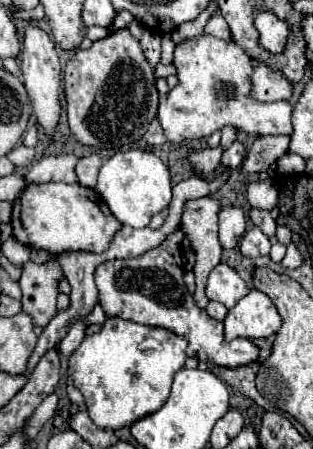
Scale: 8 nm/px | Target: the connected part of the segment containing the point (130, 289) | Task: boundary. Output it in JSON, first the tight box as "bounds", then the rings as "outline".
{"bounds":[95,229,259,367],"outline":[[[177,229],[173,235],[169,235],[159,247],[143,253],[141,257],[135,259],[115,259],[115,261],[107,261],[103,265],[97,267],[95,271],[95,283],[99,289],[99,305],[103,307],[107,317],[123,317],[135,323],[143,323],[143,325],[153,325],[153,327],[163,327],[169,329],[177,335],[185,335],[189,345],[187,345],[187,357],[195,357],[199,361],[209,361],[213,365],[221,365],[221,367],[241,367],[241,365],[249,365],[251,361],[257,359],[259,349],[249,341],[249,339],[233,339],[233,341],[225,341],[223,339],[223,323],[211,319],[203,309],[195,307],[193,303],[193,295],[187,291],[185,283],[183,283],[183,253],[181,253],[181,239],[183,239],[183,231]]]}

